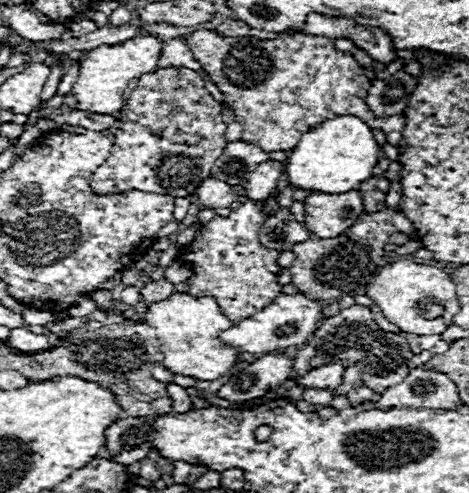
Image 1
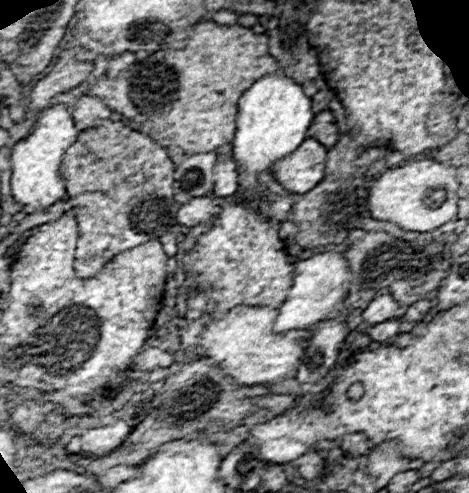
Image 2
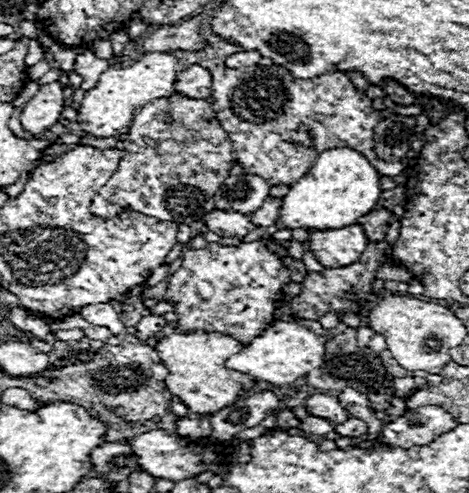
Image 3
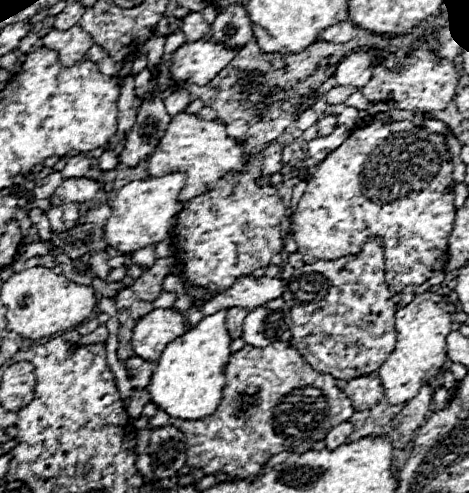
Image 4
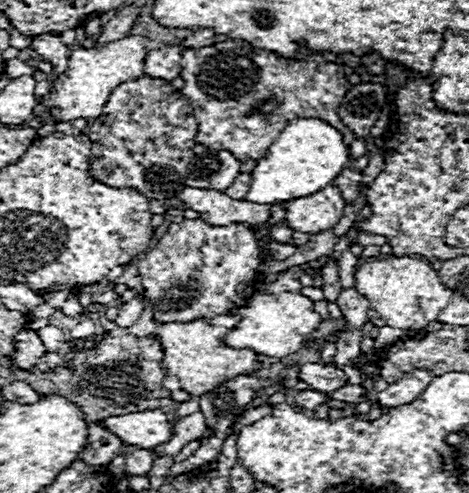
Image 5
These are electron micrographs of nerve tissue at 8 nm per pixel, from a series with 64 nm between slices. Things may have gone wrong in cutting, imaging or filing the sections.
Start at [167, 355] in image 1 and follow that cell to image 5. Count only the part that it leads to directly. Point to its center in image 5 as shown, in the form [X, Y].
[195, 352]

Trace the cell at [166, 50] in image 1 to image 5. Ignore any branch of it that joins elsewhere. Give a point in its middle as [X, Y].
[166, 64]

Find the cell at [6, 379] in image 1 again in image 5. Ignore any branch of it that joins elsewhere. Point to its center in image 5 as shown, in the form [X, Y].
[19, 392]

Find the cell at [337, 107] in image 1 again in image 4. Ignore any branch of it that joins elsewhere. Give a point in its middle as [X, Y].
[234, 439]

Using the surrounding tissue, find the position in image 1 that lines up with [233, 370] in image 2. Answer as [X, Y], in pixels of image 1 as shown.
[169, 351]

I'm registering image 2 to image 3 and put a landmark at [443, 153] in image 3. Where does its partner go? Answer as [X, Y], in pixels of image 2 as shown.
[339, 33]

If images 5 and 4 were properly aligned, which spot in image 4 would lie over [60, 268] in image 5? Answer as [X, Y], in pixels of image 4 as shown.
[354, 162]

